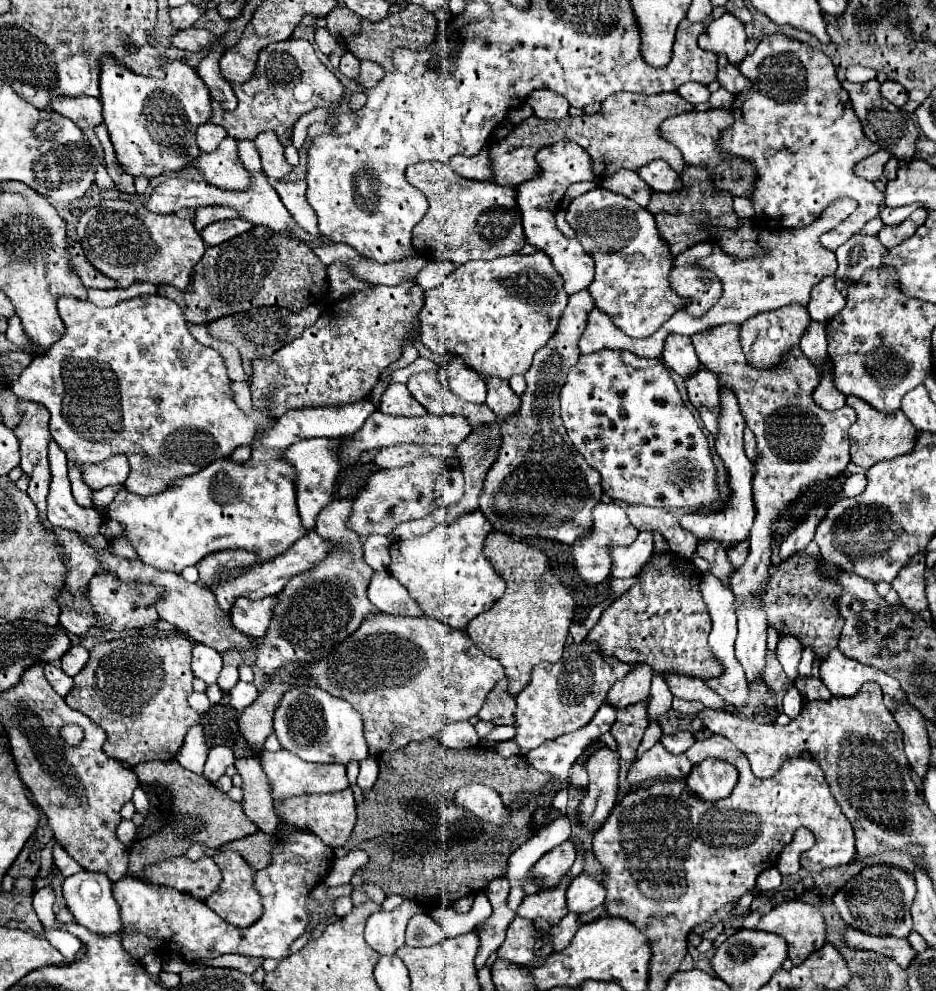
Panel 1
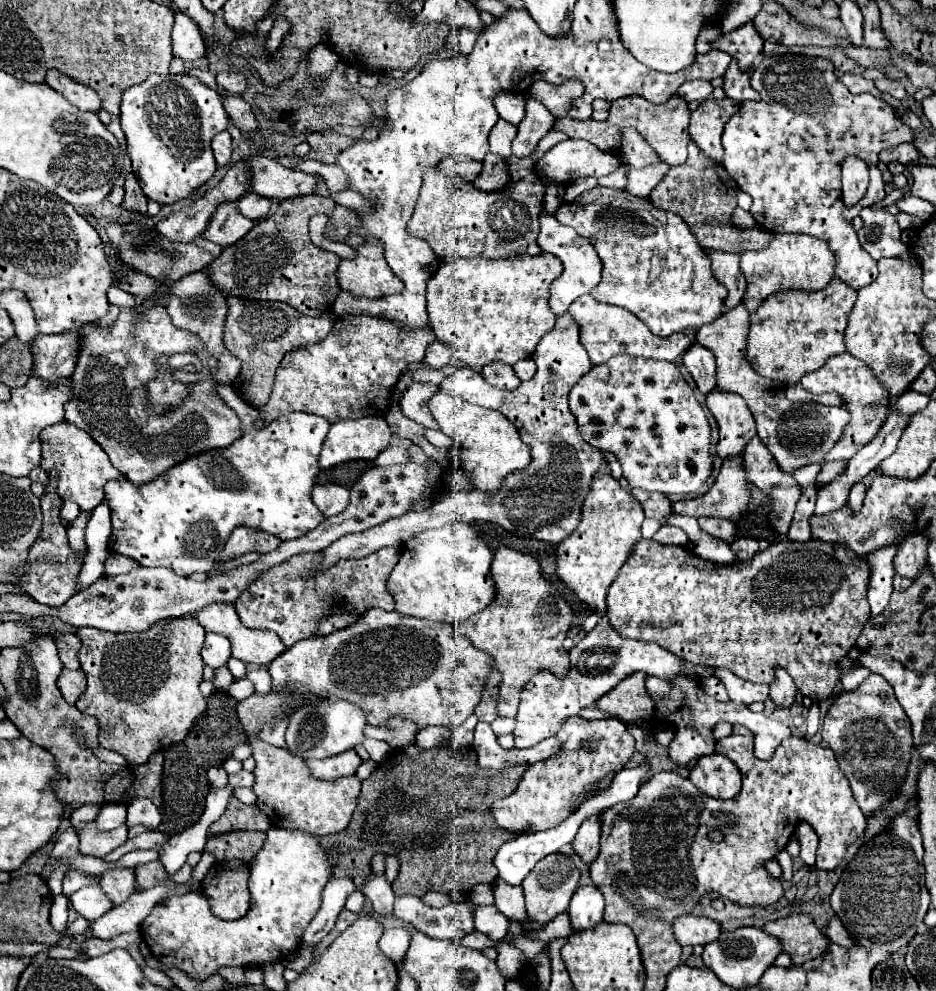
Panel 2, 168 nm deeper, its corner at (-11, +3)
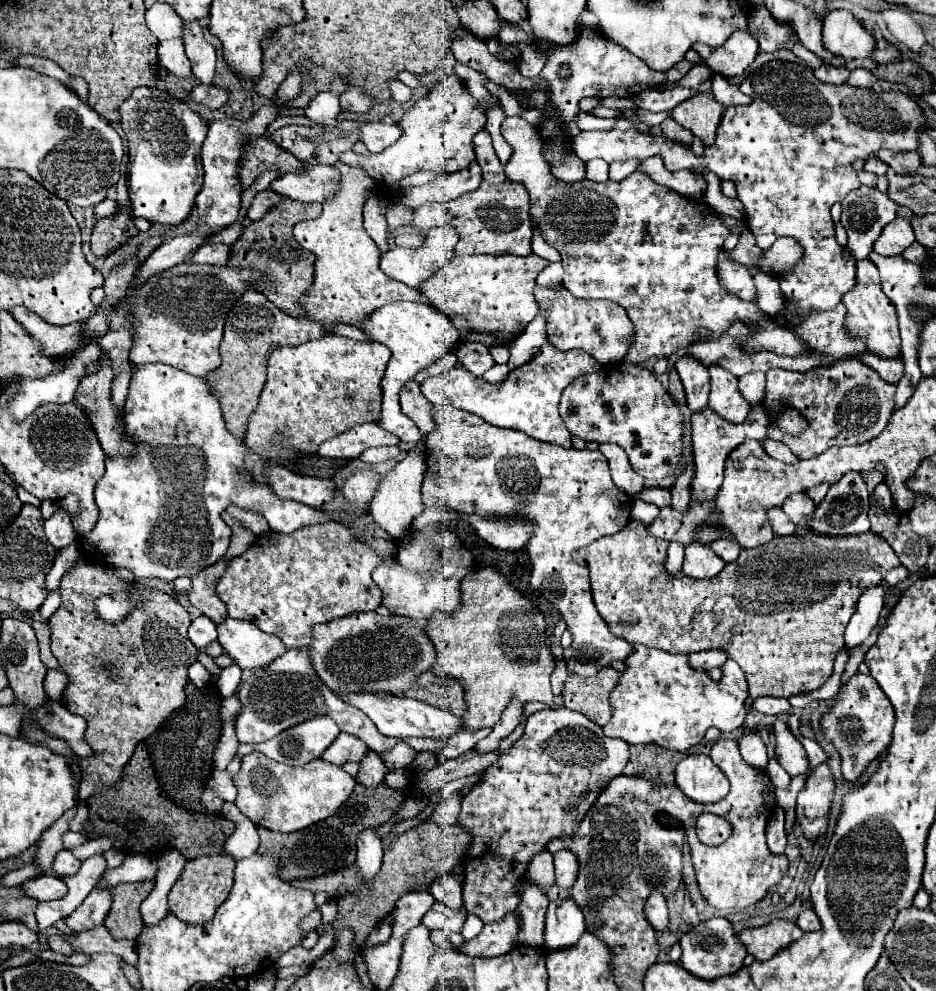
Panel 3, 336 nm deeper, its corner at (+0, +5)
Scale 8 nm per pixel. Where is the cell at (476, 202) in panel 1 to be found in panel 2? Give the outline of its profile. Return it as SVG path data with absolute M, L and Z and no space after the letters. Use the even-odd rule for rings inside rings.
M434 165L424 175L424 185L414 209L412 219L408 221L408 233L424 239L438 255L438 259L454 261L460 257L488 257L488 259L506 259L514 255L540 255L540 245L536 237L540 233L540 209L544 199L544 183L534 175L534 185L530 177L518 181L518 201L500 199L498 193L476 191L474 185L460 179L450 179L440 173ZM450 185L456 187L450 193Z

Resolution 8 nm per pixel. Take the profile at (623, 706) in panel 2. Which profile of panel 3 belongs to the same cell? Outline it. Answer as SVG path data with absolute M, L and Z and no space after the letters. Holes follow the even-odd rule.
M605 667L589 679L579 679L577 675L571 675L563 689L563 705L587 715L593 723L603 727L605 723L609 723L613 713L609 695L619 677L621 673L613 667Z

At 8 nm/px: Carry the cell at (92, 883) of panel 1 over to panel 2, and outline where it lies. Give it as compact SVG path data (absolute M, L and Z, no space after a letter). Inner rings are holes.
M98 883L74 891L72 895L68 895L68 899L74 905L74 909L82 917L86 917L88 921L96 921L98 917L102 917L104 913L108 913L108 909L112 909L110 899L102 893L102 889L100 889Z

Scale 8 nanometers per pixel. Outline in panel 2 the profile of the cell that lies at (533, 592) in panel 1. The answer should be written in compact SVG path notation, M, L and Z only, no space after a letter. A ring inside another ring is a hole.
M500 547L494 555L490 573L496 587L494 601L474 617L468 617L468 621L462 621L456 633L470 639L476 649L492 657L494 669L502 673L496 713L500 717L516 717L520 691L536 673L550 671L556 677L568 673L570 661L562 641L572 627L574 613L554 591L554 585L540 575L540 565L530 555Z

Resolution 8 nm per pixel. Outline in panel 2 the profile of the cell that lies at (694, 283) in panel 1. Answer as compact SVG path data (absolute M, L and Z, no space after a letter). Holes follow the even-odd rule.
M708 251L710 259L712 259L712 271L714 277L728 289L728 297L726 297L726 307L734 309L742 303L742 297L746 293L746 277L740 269L740 257L732 255L732 253L722 253L722 251Z

